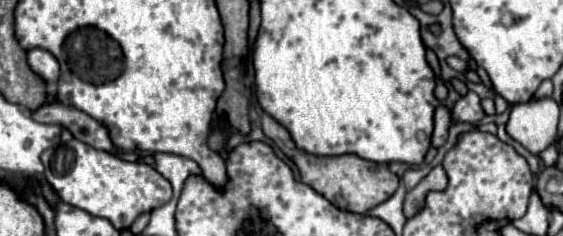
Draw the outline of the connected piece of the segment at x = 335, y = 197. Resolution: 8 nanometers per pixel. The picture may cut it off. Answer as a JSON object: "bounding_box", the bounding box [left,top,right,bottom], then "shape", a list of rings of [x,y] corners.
{"bounding_box":[261,112,397,214],"shape":[[[261,112],[261,128],[265,132],[267,138],[271,138],[289,158],[295,160],[299,172],[301,172],[301,180],[309,186],[313,186],[319,194],[323,194],[331,204],[335,204],[341,210],[349,210],[355,214],[365,214],[369,212],[373,206],[385,202],[385,194],[393,194],[393,190],[397,188],[397,178],[395,176],[387,176],[385,178],[385,164],[371,164],[369,160],[363,160],[355,154],[343,154],[343,156],[311,156],[305,154],[303,150],[299,150],[289,132],[273,118],[269,118],[269,114]]]}

